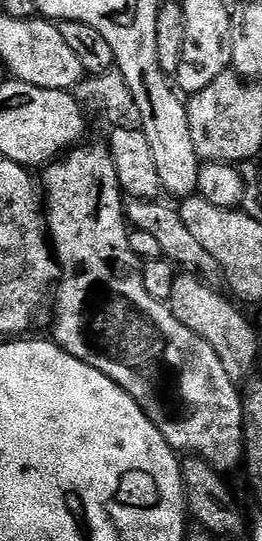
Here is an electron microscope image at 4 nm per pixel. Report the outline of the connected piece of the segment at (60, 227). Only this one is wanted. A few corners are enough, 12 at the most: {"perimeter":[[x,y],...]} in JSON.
{"perimeter":[[110,146],[41,170],[54,344],[230,475],[242,394],[144,291]]}

